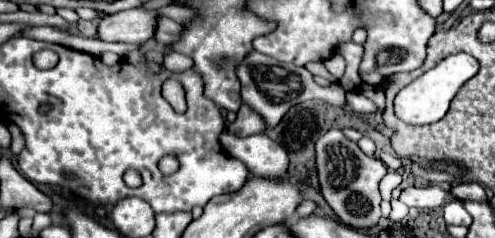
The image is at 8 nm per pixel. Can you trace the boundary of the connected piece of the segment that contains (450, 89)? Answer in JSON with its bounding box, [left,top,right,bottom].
[394,53,479,125]

